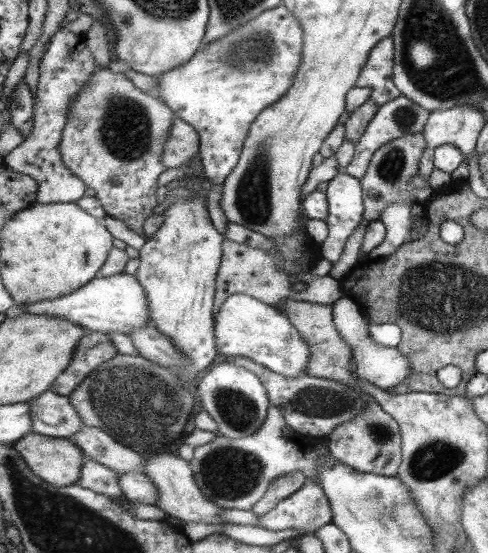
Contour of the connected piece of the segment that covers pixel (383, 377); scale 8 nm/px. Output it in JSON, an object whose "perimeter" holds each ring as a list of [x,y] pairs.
{"perimeter":[[[342,296],[331,304],[332,323],[336,332],[351,348],[351,361],[356,364],[356,374],[370,384],[386,390],[388,387],[400,386],[409,375],[409,360],[395,348],[384,348],[374,344],[366,333],[367,320],[362,316],[358,303],[349,296]]]}

